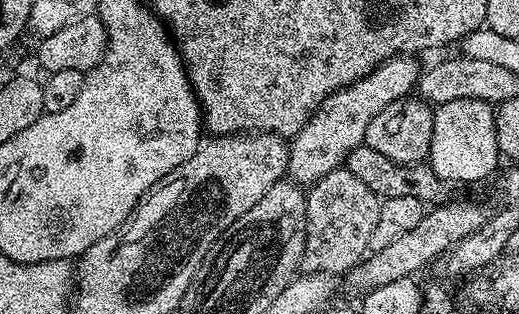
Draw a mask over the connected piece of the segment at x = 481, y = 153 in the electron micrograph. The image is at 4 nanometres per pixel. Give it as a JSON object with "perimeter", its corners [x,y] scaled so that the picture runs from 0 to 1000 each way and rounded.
{"perimeter":[[[884,312],[877,325],[854,325],[834,344],[823,519],[848,573],[873,592],[934,573],[950,545],[960,545],[958,510],[958,360],[952,334],[923,312]]]}

